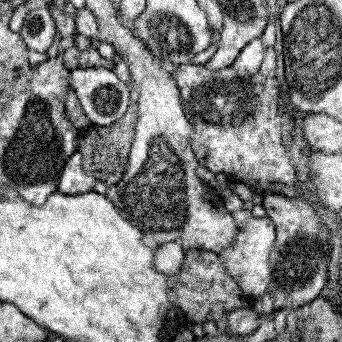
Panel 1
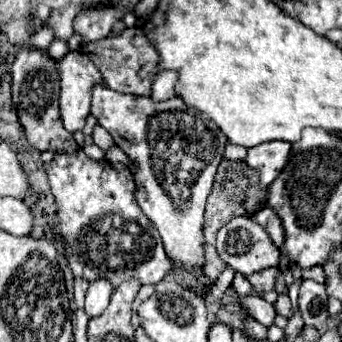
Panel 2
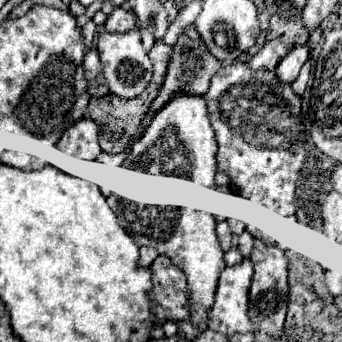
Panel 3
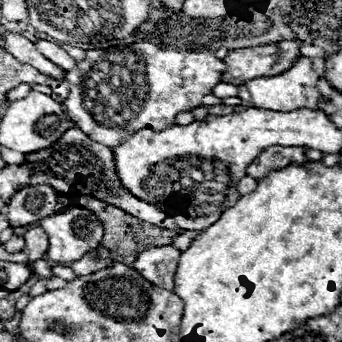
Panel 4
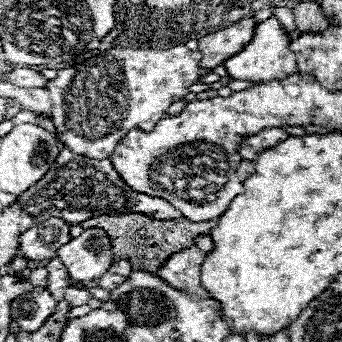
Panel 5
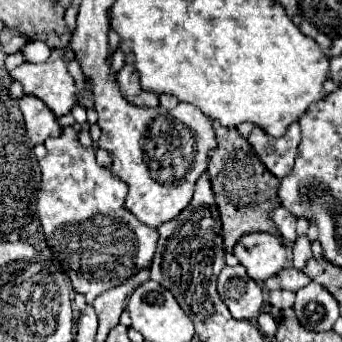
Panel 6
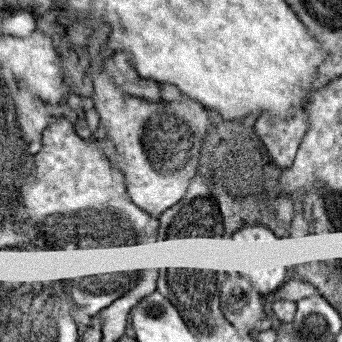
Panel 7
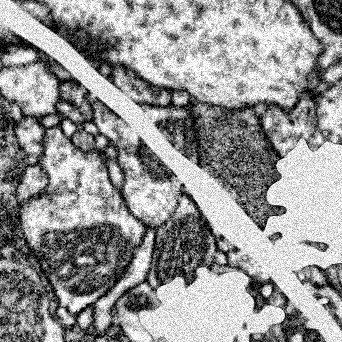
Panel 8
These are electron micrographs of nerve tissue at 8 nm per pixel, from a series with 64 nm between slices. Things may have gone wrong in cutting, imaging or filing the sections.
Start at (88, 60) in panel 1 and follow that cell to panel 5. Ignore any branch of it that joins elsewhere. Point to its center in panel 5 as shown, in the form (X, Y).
(58, 278)

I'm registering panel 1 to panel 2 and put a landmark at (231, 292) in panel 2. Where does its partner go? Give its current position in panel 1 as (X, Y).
(120, 46)

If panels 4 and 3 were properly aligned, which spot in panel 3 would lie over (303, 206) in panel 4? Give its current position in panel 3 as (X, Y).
(119, 303)

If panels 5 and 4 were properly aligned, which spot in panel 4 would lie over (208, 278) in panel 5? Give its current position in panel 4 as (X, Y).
(181, 280)

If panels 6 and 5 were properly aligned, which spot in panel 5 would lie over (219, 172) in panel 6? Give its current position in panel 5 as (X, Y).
(168, 218)

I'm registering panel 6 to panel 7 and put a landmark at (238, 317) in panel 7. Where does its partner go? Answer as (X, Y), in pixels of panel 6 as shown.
(234, 301)

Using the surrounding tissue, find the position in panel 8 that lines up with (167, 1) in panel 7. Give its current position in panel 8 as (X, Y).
(176, 11)

